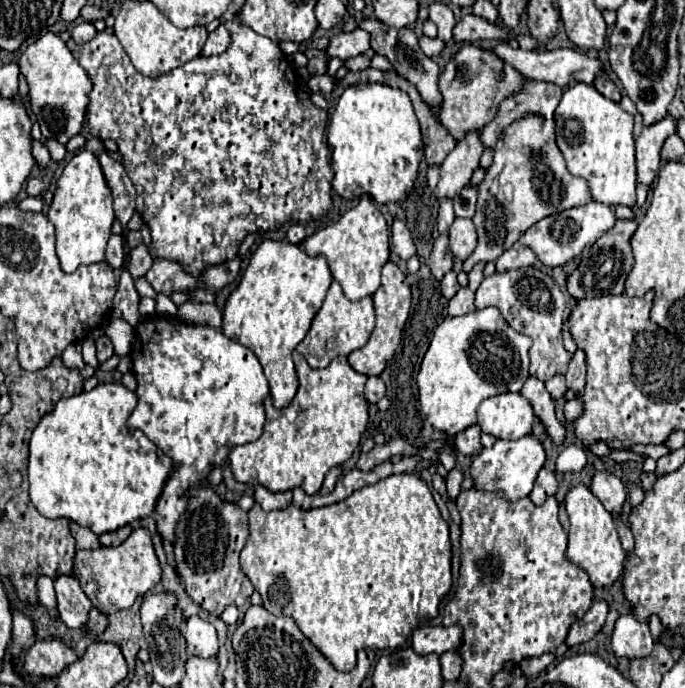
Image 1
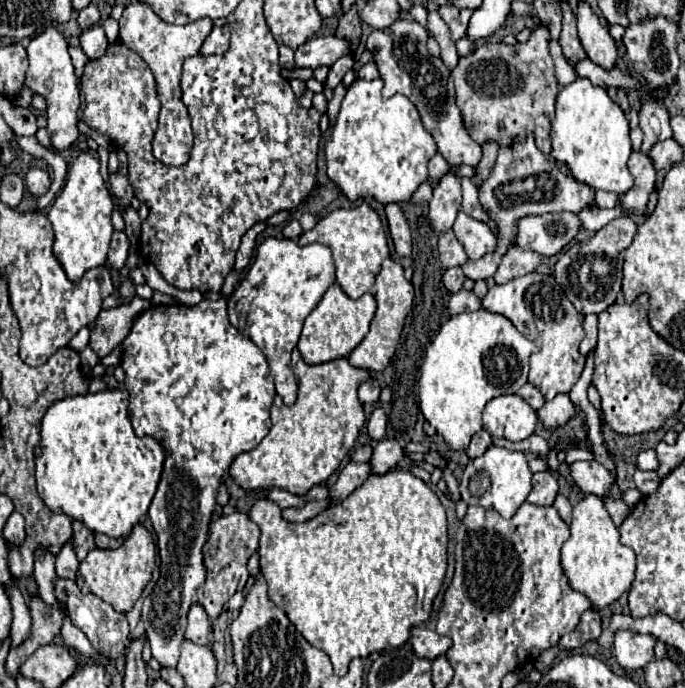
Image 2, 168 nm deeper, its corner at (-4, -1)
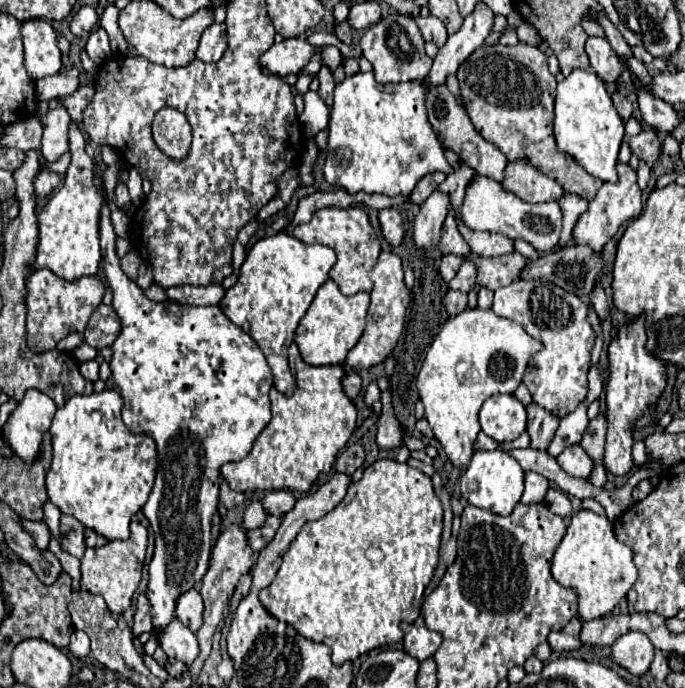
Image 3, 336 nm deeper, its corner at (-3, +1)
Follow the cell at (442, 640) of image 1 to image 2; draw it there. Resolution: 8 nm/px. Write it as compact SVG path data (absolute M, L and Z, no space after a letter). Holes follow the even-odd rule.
M413 627L411 629L411 645L413 645L413 653L417 657L433 661L435 657L447 653L447 649L451 647L451 639L437 635L437 631L427 629L427 627Z

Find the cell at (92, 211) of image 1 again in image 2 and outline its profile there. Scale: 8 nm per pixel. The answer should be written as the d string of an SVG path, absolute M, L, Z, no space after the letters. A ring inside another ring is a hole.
M81 153L73 161L65 185L47 213L47 219L51 221L55 231L53 255L61 263L69 281L79 281L85 275L85 271L101 267L105 263L109 241L113 235L111 213L113 201L107 183L99 173L99 161L91 153Z

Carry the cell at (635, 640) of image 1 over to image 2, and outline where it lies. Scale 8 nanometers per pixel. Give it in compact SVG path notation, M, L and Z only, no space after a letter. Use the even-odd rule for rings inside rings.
M617 631L615 633L615 659L625 671L643 669L647 663L653 661L653 635L641 635L633 631Z

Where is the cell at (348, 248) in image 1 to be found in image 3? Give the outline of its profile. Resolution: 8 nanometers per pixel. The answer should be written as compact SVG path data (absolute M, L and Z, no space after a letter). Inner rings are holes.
M326 207L314 213L314 217L308 223L296 225L292 235L300 239L302 243L320 243L326 247L332 247L336 251L336 265L334 273L330 273L330 279L336 281L340 291L344 295L354 295L358 291L364 291L368 273L376 265L378 255L382 251L380 241L370 225L370 219L362 207L348 207L348 209L338 209L338 207Z

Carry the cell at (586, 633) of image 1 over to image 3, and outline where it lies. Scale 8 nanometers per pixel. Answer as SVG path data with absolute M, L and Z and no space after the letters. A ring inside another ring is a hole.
M574 617L562 631L552 633L548 637L548 643L554 651L574 651L582 647L580 641L580 629L582 629L582 621L578 617Z

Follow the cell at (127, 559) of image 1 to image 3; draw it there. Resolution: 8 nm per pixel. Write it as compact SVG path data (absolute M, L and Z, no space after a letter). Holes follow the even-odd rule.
M134 517L130 539L126 539L126 541L116 539L116 541L108 541L108 545L104 545L104 547L86 549L86 553L82 557L82 565L80 565L80 571L82 571L80 587L84 591L102 595L112 613L116 613L116 615L124 613L132 605L132 595L138 589L142 565L144 565L144 557L146 557L146 547L148 547L148 531Z

